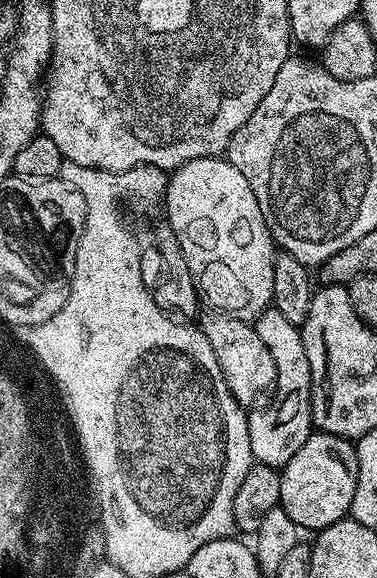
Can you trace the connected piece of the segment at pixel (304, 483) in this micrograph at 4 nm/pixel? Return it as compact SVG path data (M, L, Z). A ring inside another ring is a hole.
M314 432L306 440L306 444L302 448L298 448L298 452L294 452L294 456L290 456L290 460L280 470L280 504L279 507L284 509L286 514L301 531L312 530L311 532L319 532L327 528L330 524L334 524L338 520L349 517L348 509L354 500L354 490L358 488L358 456L356 455L355 445L349 439L342 436L334 436L333 434L321 434Z

